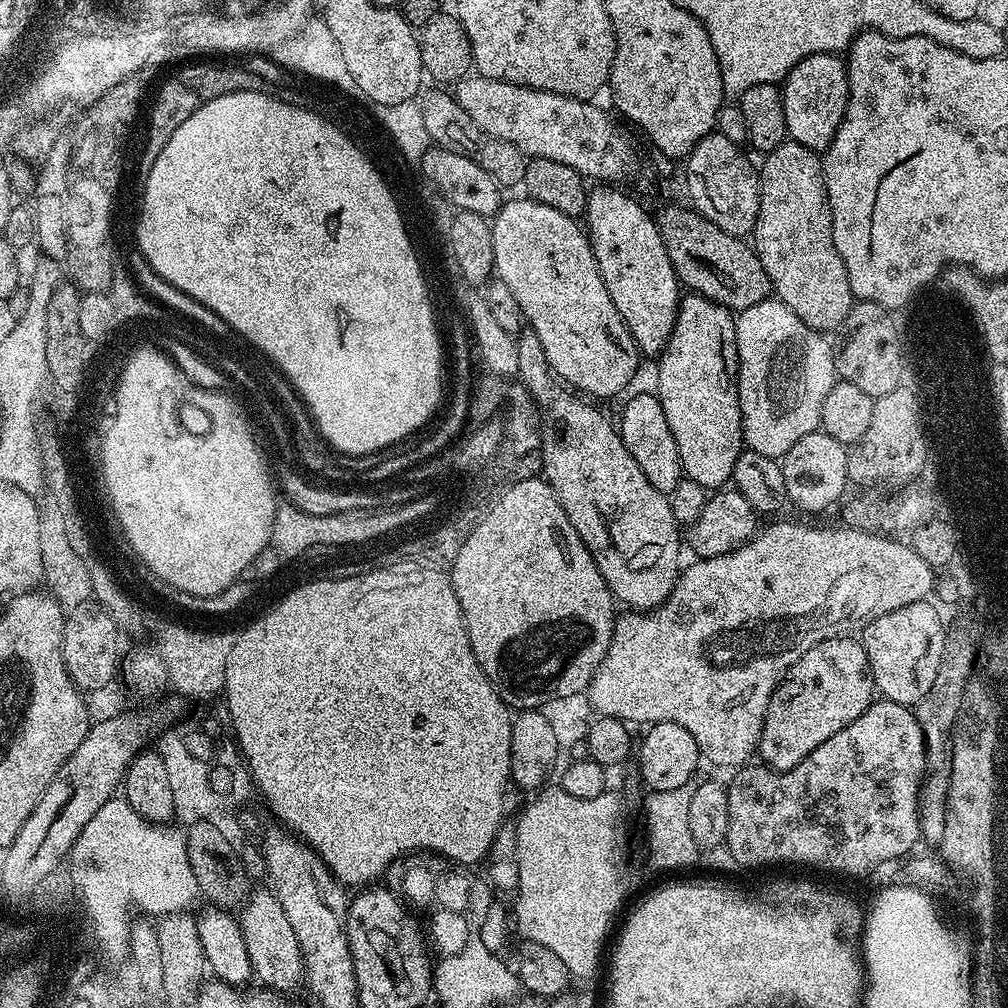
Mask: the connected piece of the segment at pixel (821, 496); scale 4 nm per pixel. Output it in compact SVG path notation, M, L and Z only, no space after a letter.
M823 430L806 434L806 438L794 442L782 458L782 485L789 498L808 512L820 512L830 507L843 494L844 487L849 487L848 454L849 449L842 442L830 438Z

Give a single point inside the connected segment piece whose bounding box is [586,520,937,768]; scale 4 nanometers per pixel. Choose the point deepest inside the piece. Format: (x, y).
(708, 659)

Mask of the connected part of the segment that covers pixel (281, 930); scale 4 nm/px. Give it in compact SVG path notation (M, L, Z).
M260 888L251 893L248 899L244 901L238 912L242 938L246 938L246 954L250 954L252 963L252 975L265 989L281 994L292 994L296 987L305 983L304 962L302 950L299 949L297 935L290 926L290 921L282 910L282 904L272 890Z

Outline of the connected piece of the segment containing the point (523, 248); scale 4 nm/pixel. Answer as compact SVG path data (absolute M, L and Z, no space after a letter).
M523 198L524 200L512 200L509 202L501 203L499 212L496 213L494 219L490 224L490 235L492 237L492 245L494 246L494 272L495 275L502 282L506 282L506 286L510 286L511 292L514 294L518 306L522 310L527 327L534 334L538 334L538 342L542 342L542 350L548 359L548 366L552 369L553 373L561 381L564 380L573 389L579 390L581 393L592 396L616 396L632 379L636 376L636 367L639 366L640 360L642 361L642 353L636 347L634 338L630 334L630 330L626 326L626 322L618 314L618 310L614 306L614 302L610 302L610 294L604 285L602 274L598 270L598 262L594 258L594 250L592 249L592 241L588 239L588 233L583 227L580 228L576 225L577 221L573 217L560 213L554 210L551 206L540 204L538 201L531 198Z

